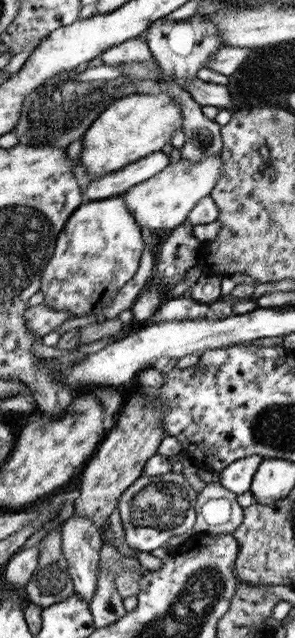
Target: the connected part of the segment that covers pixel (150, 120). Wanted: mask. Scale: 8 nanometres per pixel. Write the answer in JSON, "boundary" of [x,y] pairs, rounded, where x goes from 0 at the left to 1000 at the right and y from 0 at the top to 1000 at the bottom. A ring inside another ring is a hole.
{"boundary":[[[464,144],[376,160],[302,199],[285,212],[281,235],[264,254],[295,263],[305,277],[342,279],[492,248],[502,241],[546,237],[583,219],[593,205],[617,202],[620,172],[607,160],[573,150],[573,144]]]}

